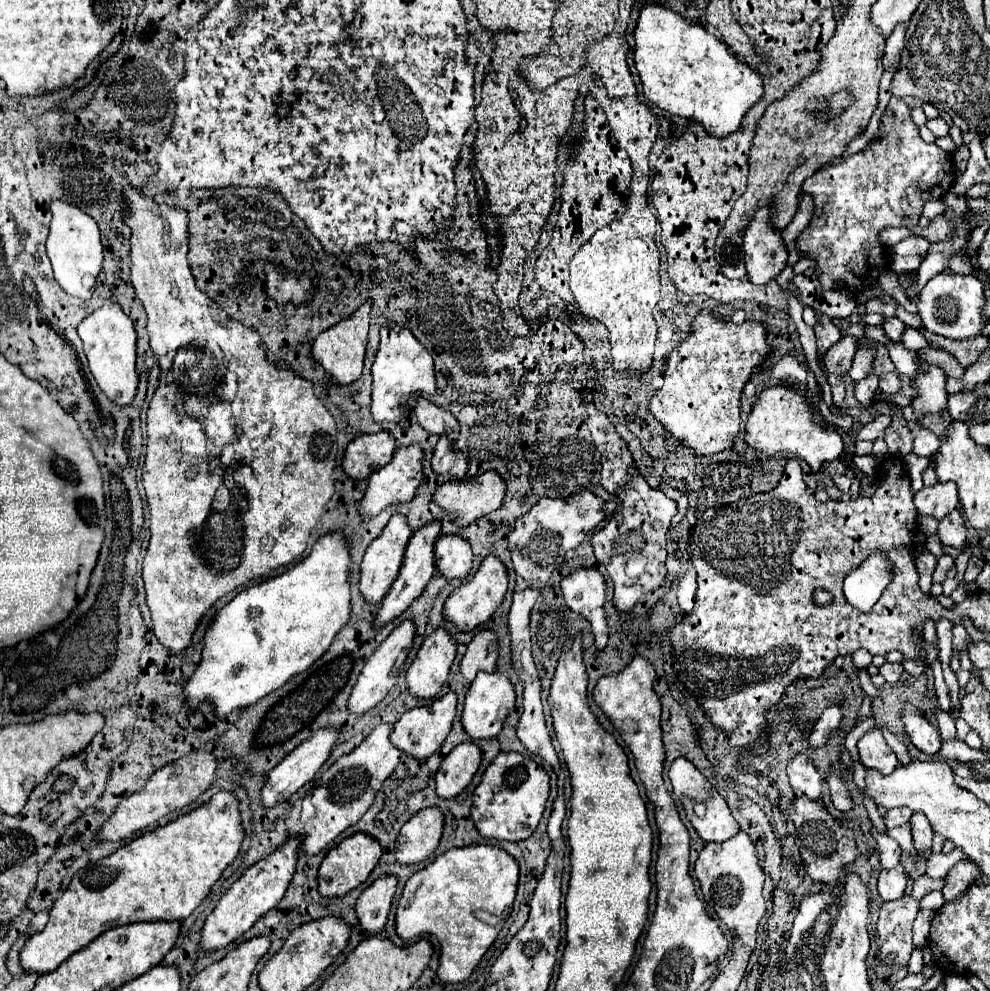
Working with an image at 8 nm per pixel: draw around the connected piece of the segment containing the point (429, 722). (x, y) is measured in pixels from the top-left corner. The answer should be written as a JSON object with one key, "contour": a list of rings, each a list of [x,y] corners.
{"contour":[[[448,692],[442,698],[434,700],[430,706],[418,706],[418,708],[412,708],[412,710],[404,712],[402,718],[394,726],[394,732],[392,732],[390,740],[394,744],[398,744],[398,748],[404,754],[410,754],[414,758],[428,758],[430,754],[434,754],[442,746],[442,742],[450,734],[454,716],[456,716],[456,694]]]}

